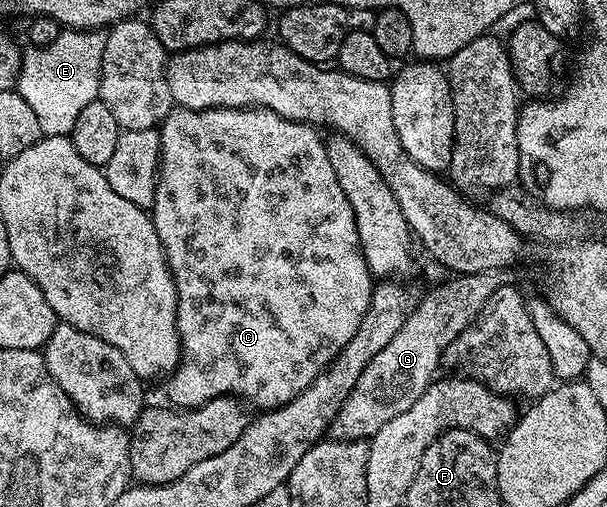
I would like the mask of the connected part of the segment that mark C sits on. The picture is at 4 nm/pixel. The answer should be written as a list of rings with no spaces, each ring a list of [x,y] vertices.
[[[175,107],[172,110],[168,117],[166,114],[162,118],[161,124],[157,129],[159,132],[159,168],[155,178],[155,194],[149,206],[151,223],[159,236],[159,247],[162,256],[164,258],[167,256],[165,265],[166,268],[171,270],[171,278],[175,284],[177,299],[179,300],[177,311],[175,312],[175,326],[179,332],[181,356],[179,358],[179,366],[175,368],[175,372],[170,374],[165,381],[165,384],[167,384],[167,397],[171,400],[168,402],[176,409],[198,409],[206,401],[212,401],[218,397],[234,397],[248,406],[254,407],[256,405],[256,410],[259,411],[270,411],[279,408],[280,405],[288,405],[294,397],[298,397],[301,391],[305,391],[305,387],[309,387],[309,383],[313,383],[313,379],[317,379],[317,375],[321,375],[323,369],[326,369],[335,360],[335,356],[345,347],[345,343],[349,343],[349,339],[353,339],[357,327],[361,327],[361,319],[371,302],[373,278],[369,267],[365,263],[365,255],[359,246],[353,207],[349,207],[349,199],[345,199],[345,191],[341,191],[341,183],[337,183],[337,175],[329,163],[329,155],[327,154],[324,138],[322,136],[319,138],[320,130],[316,126],[308,125],[305,121],[287,119],[273,111],[258,107],[245,109],[184,109]]]

